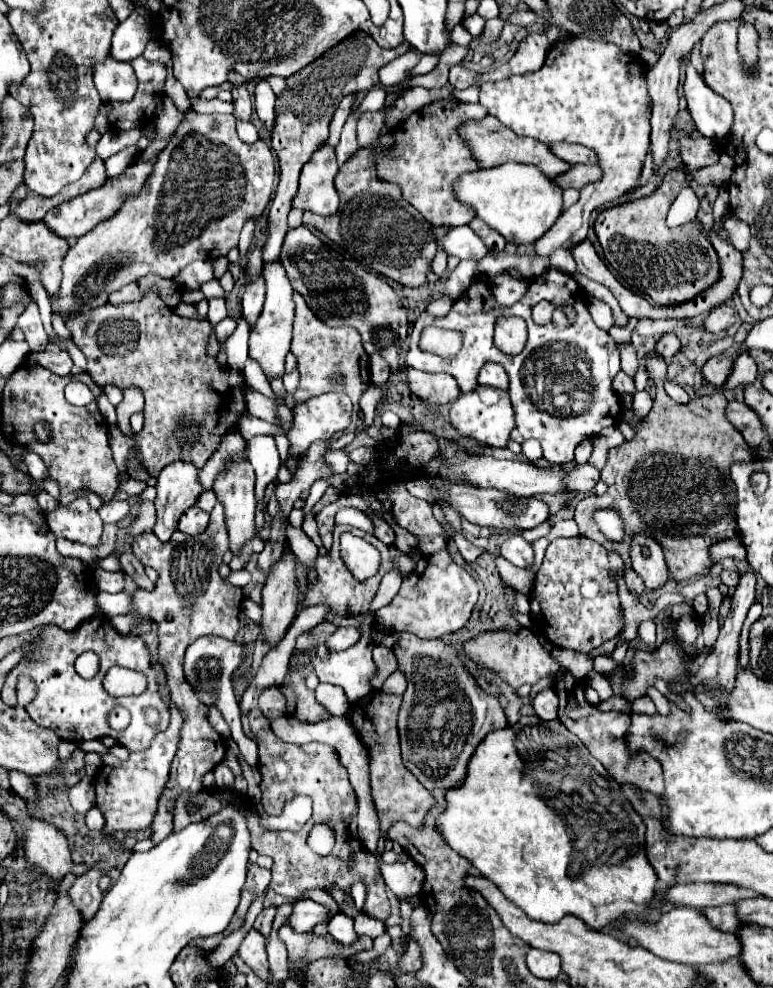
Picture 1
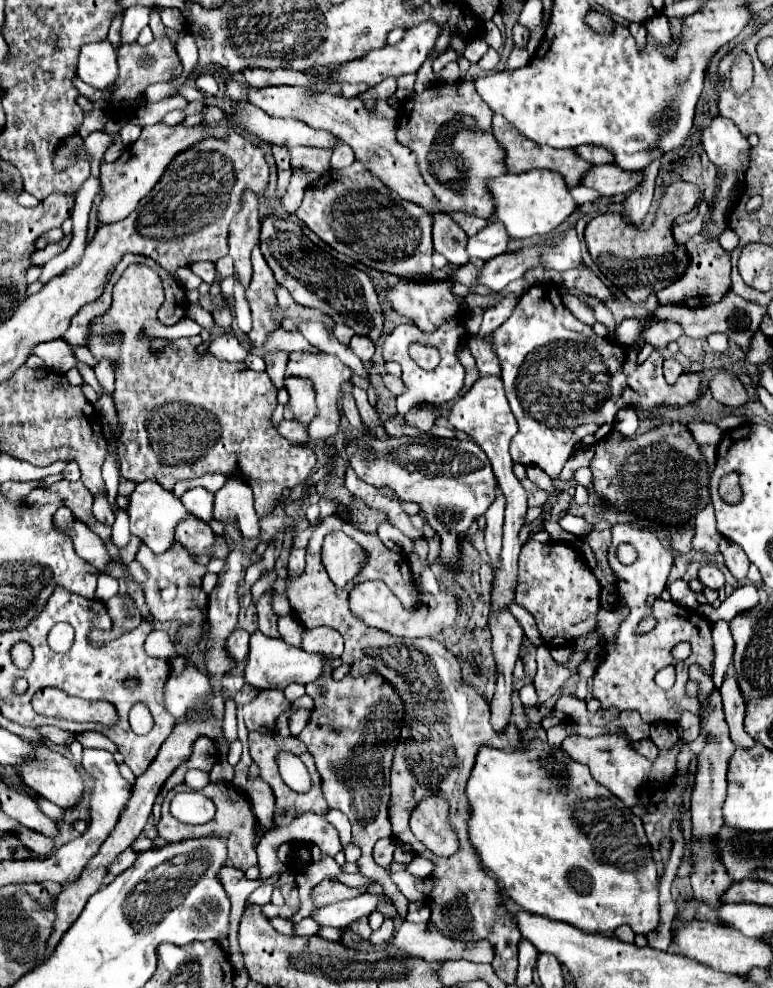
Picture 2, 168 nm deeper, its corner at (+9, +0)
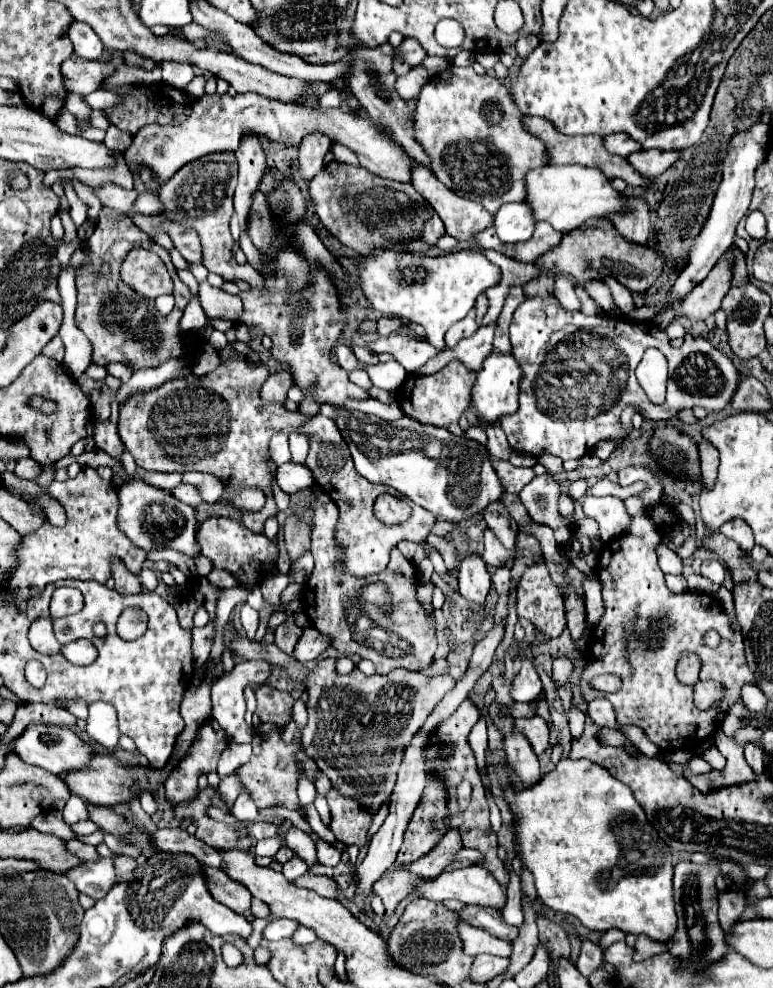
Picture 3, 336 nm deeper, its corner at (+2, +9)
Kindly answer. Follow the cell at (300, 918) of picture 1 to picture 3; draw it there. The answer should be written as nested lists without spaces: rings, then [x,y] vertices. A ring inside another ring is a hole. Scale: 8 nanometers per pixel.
[[[477,865],[445,871],[435,879],[425,879],[423,883],[415,885],[411,897],[415,895],[437,903],[445,899],[457,899],[461,903],[477,903],[499,909],[505,905],[505,889],[497,885],[487,869]]]

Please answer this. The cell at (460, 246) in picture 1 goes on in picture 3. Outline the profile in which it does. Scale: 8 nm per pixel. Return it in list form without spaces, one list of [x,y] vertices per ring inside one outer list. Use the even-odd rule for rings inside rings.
[[[507,203],[495,213],[493,227],[501,243],[519,243],[531,237],[535,221],[531,221],[531,209],[527,205]]]

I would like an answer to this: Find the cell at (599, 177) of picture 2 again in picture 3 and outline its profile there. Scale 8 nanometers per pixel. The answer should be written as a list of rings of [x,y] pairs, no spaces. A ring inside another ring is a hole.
[[[643,149],[643,151],[635,151],[627,157],[627,161],[635,167],[635,171],[641,177],[659,177],[661,173],[665,173],[675,159],[679,157],[677,151],[659,151],[659,149]]]

